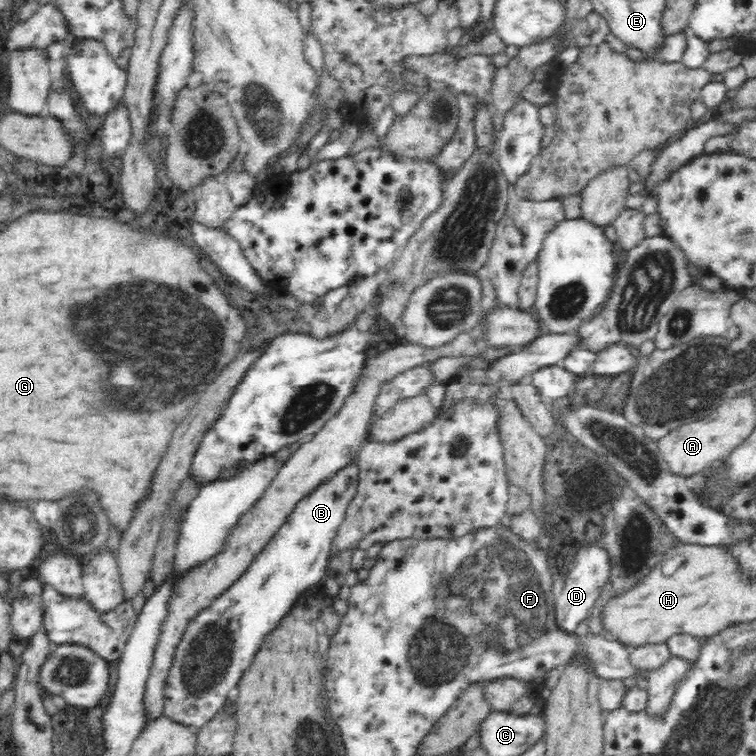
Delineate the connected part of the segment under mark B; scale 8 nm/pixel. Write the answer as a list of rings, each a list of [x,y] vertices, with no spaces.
[[[352,461],[344,468],[340,468],[332,478],[322,482],[314,492],[306,495],[296,504],[280,530],[252,561],[246,573],[242,574],[242,577],[238,578],[222,596],[214,599],[212,606],[200,612],[187,626],[183,640],[176,648],[164,688],[162,717],[170,718],[198,732],[220,712],[227,697],[234,693],[232,688],[237,686],[244,670],[250,666],[264,636],[278,626],[307,589],[316,589],[319,581],[325,578],[330,548],[338,527],[345,519],[347,508],[356,496],[358,485],[359,468],[356,461]]]

